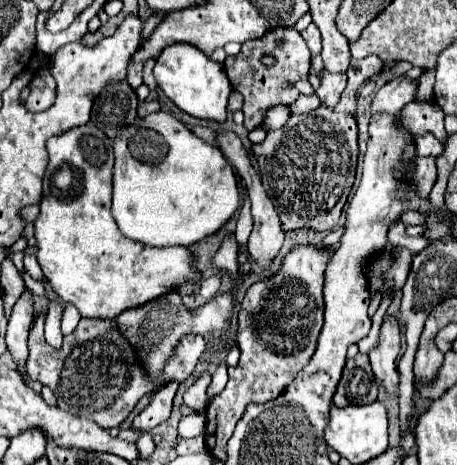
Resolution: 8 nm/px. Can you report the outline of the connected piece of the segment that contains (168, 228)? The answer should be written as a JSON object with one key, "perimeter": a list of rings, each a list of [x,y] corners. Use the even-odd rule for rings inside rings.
{"perimeter":[[[156,112],[146,118],[138,118],[138,124],[130,124],[118,132],[112,146],[116,154],[112,216],[122,234],[130,240],[156,248],[192,246],[208,236],[214,236],[240,208],[240,188],[232,162],[220,152],[218,146],[192,134],[172,114]]]}

